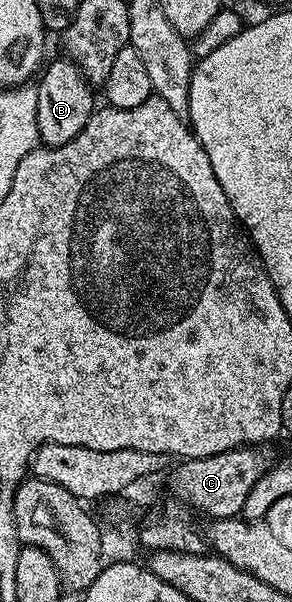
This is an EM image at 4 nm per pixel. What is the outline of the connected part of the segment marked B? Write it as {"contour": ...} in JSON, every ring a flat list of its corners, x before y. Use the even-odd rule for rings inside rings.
{"contour":[[68,59,60,60,53,61,50,65,48,62,40,70,35,81,37,91,37,102,35,103,37,136,42,146,51,149,75,139,75,135,79,135,79,131,83,131,87,119,95,112,95,104,93,105,94,90,79,71,77,64]]}

